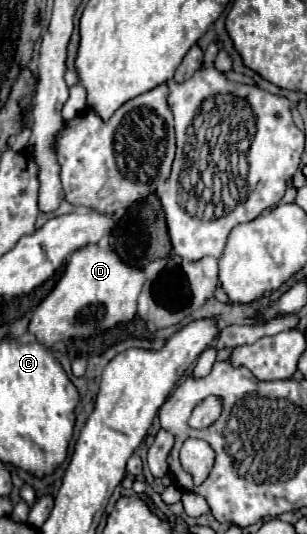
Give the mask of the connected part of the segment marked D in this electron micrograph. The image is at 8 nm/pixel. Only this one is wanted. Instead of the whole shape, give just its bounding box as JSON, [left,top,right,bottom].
[28,245,144,347]

